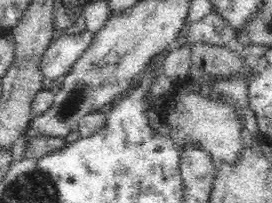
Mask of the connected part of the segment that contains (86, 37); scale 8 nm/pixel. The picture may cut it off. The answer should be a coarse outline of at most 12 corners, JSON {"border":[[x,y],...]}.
{"border":[[89,32],[55,36],[40,71],[67,75],[93,40]]}

